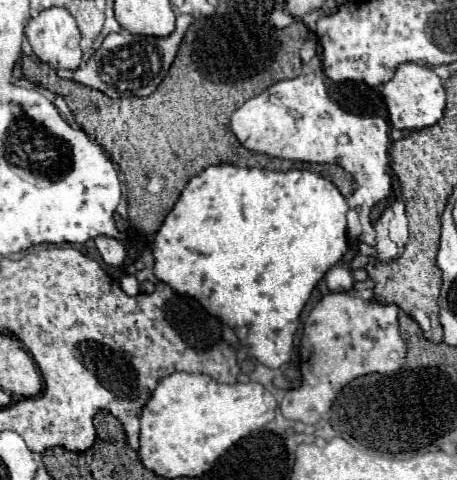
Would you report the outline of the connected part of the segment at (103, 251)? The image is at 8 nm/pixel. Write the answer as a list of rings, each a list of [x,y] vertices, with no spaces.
[[[98,236],[94,242],[106,264],[122,266],[122,262],[126,258],[126,248],[122,242],[118,242],[116,238],[110,238],[110,236]]]

